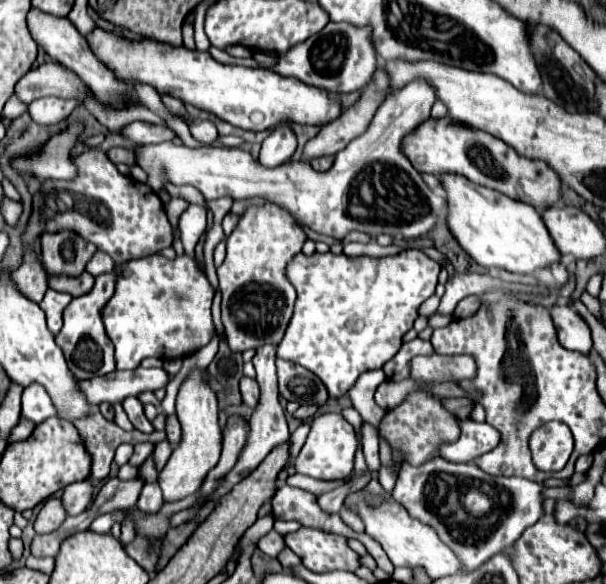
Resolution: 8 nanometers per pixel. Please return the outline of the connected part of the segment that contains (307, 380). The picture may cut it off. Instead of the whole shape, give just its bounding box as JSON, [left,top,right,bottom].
[276,358,330,408]

